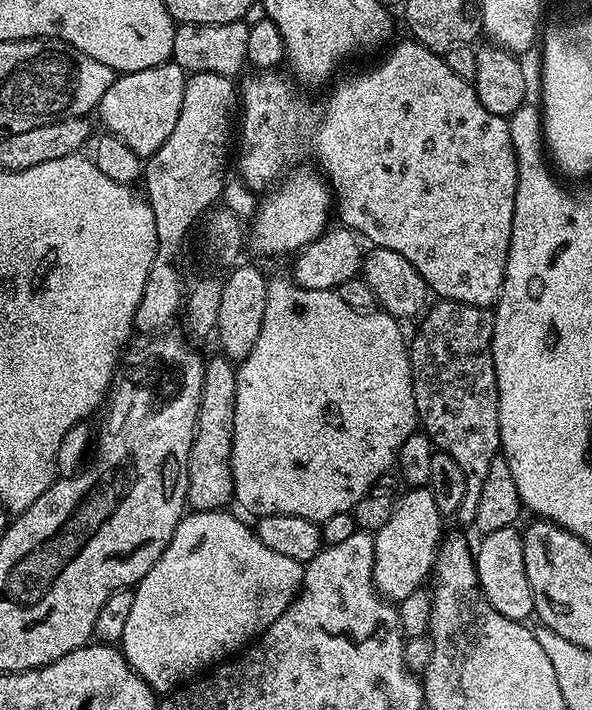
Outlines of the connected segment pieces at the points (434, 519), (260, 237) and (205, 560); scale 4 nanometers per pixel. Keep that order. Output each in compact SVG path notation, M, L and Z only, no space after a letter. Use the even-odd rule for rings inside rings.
M408 488L397 499L394 514L390 522L374 533L374 586L377 592L389 602L398 602L414 590L418 590L431 577L432 568L436 565L436 551L446 535L445 517L434 502L432 489Z
M296 168L291 172L292 169L259 201L256 215L250 221L250 248L252 244L253 250L264 256L280 256L283 252L295 254L329 227L328 212L330 216L334 197L325 177L308 168Z
M189 511L162 550L162 558L135 585L134 603L119 647L128 665L157 694L181 687L182 682L207 673L251 645L292 605L304 583L304 565L262 546L255 531L230 513Z

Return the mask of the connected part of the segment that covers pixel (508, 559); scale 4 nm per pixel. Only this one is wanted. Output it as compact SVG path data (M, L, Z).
M519 527L503 528L485 532L479 537L480 545L474 548L476 573L480 592L484 600L498 610L505 618L527 621L536 611L530 578L526 578L526 558L524 557L524 537Z

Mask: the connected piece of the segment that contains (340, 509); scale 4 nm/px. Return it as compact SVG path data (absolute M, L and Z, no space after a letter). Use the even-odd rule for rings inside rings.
M291 279L268 281L268 301L266 302L266 314L262 318L262 330L258 330L258 342L254 342L254 350L250 350L250 354L245 360L239 361L236 370L236 405L234 406L234 442L232 443L232 477L234 478L234 500L238 505L241 504L248 512L253 512L253 517L273 516L274 514L286 514L287 516L297 516L298 518L306 518L322 522L326 518L334 518L334 514L342 514L343 512L352 512L357 502L368 493L376 484L381 483L385 479L384 476L388 471L393 471L396 455L402 446L402 442L406 442L406 438L410 438L412 432L417 431L418 419L415 408L415 399L412 397L412 368L409 360L409 341L404 340L404 332L401 321L396 317L388 315L383 310L374 312L355 312L350 310L350 306L346 306L346 302L342 302L342 298L338 298L335 290L310 290L309 288L300 288Z

